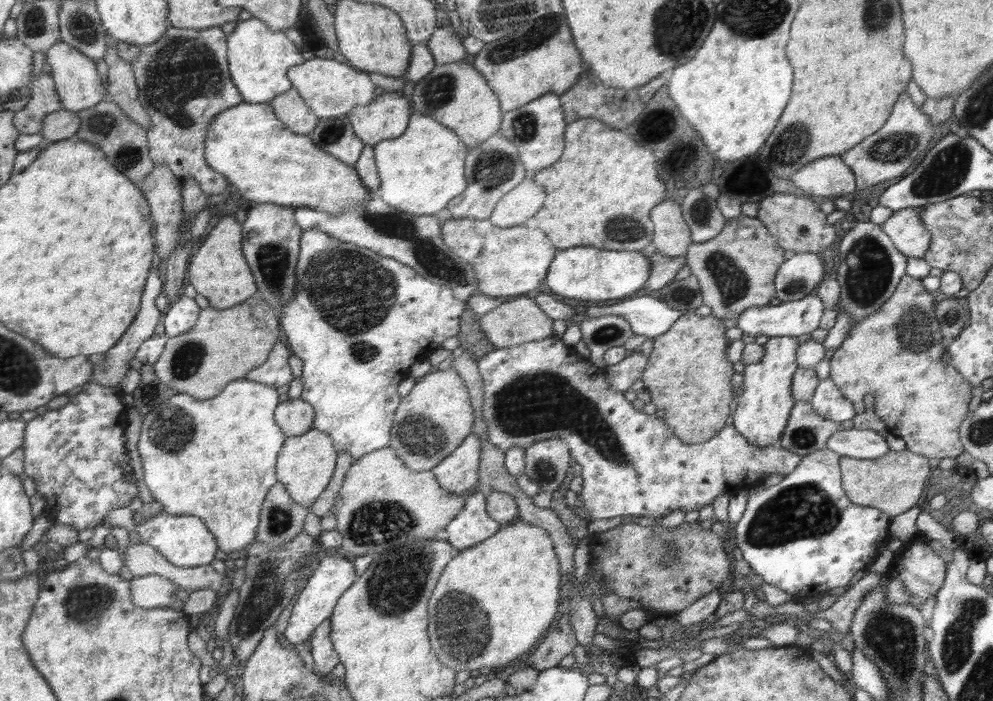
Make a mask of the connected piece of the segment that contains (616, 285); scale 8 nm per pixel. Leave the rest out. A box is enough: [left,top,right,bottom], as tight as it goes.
[545,246,651,300]

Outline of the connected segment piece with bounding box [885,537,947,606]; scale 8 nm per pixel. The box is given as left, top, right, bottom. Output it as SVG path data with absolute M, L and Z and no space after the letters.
M919 537L895 553L885 574L902 580L911 594L911 599L906 603L916 606L938 595L946 582L947 563L932 549L930 540Z

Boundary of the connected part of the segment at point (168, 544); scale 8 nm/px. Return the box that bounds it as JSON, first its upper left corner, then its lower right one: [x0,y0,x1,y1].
[136,511,221,567]

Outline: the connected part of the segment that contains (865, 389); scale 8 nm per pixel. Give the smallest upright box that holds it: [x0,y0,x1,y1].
[829,275,972,458]

